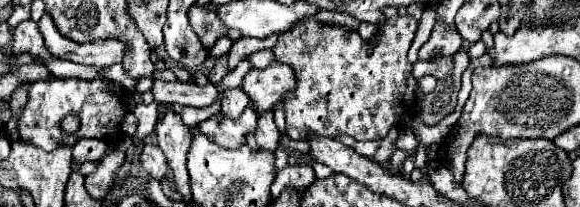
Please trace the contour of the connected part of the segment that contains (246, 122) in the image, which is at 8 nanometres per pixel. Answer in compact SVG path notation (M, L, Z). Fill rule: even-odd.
M247 107L237 119L227 119L227 115L213 115L207 121L199 123L199 129L207 133L211 141L221 147L235 149L245 143L245 135L253 133L257 127L257 115L251 107Z

